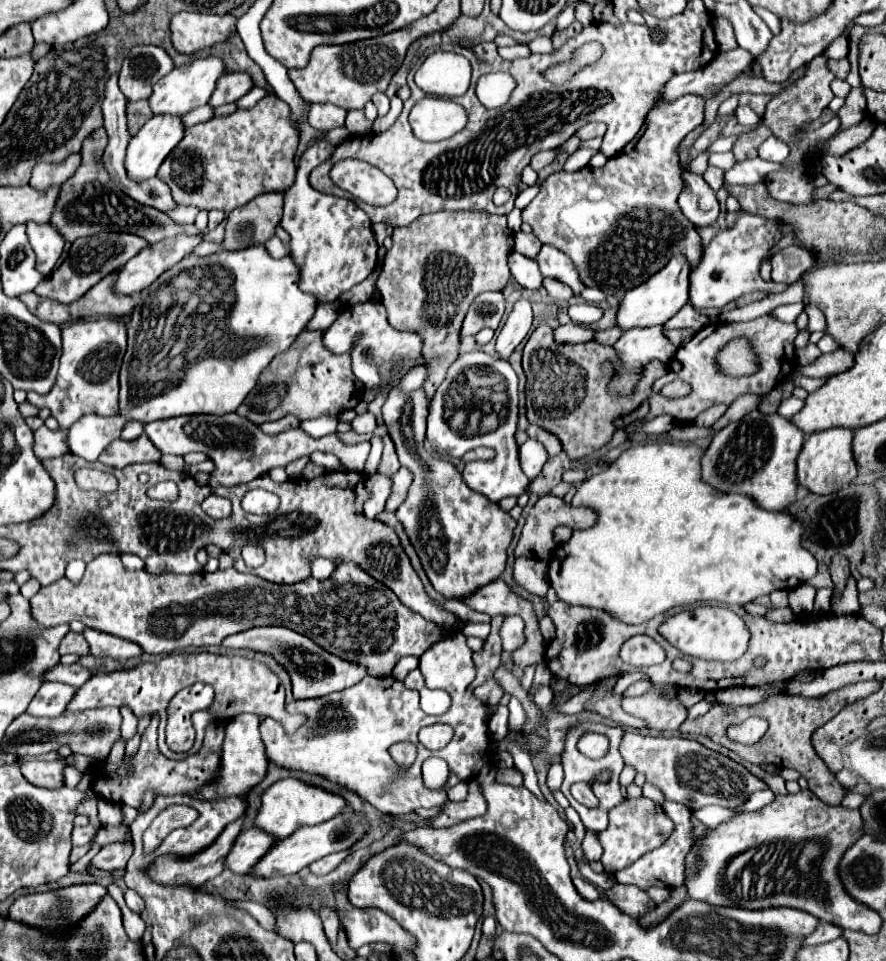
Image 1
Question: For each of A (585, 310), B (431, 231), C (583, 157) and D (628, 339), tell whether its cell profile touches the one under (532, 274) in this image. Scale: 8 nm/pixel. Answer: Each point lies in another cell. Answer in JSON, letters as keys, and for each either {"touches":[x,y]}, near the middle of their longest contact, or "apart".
{"A":"apart","B":{"touches":[507,264]},"C":"apart","D":"apart"}

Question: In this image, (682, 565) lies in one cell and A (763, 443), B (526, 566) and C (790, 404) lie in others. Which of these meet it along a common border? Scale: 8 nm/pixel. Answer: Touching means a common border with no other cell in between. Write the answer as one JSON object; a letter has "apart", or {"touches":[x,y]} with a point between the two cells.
{"A":{"touches":[732,493]},"B":{"touches":[548,576]},"C":"apart"}

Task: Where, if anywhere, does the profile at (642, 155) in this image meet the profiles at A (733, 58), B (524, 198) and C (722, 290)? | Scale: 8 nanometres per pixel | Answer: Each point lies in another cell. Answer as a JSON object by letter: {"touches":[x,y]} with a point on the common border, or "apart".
{"A":{"touches":[679,97]},"B":{"touches":[532,198]},"C":{"touches":[700,258]}}

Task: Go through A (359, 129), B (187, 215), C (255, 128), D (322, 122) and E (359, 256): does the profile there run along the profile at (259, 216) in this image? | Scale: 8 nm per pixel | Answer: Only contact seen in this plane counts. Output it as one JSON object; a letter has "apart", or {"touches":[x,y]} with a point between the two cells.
{"A":"apart","B":"apart","C":{"touches":[254,198]},"D":"apart","E":{"touches":[282,208]}}

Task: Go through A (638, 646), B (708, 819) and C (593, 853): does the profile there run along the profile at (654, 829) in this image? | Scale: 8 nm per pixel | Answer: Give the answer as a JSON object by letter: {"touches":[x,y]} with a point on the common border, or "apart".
{"A":"apart","B":"apart","C":{"touches":[600,845]}}

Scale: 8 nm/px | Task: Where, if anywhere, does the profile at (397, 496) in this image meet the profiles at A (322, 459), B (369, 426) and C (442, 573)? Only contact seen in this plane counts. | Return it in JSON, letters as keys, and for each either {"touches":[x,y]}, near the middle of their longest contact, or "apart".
{"A":"apart","B":"apart","C":{"touches":[409,485]}}

